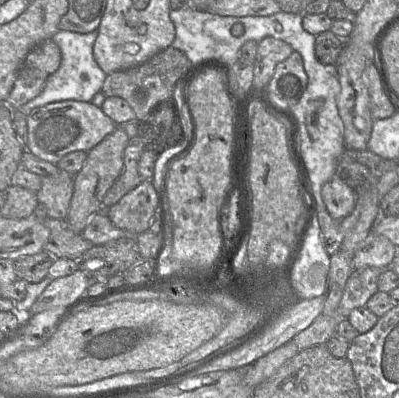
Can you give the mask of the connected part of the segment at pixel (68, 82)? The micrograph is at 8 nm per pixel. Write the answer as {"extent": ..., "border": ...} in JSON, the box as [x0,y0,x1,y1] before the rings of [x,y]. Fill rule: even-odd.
{"extent":[18,29,107,116],"border":[[[98,29],[87,34],[71,31],[58,31],[52,40],[61,51],[61,63],[57,71],[50,75],[42,92],[34,99],[22,105],[18,110],[26,116],[35,108],[63,100],[91,102],[96,93],[101,91],[107,74],[98,66],[93,57],[93,45]]]}

